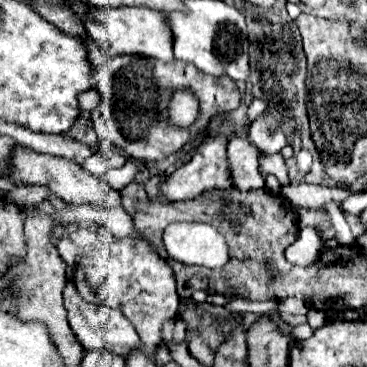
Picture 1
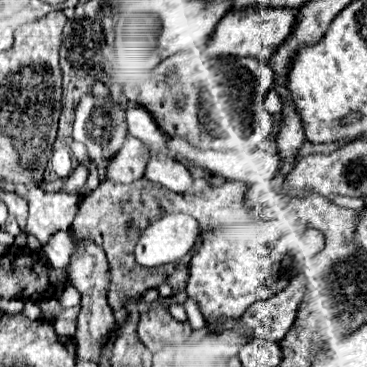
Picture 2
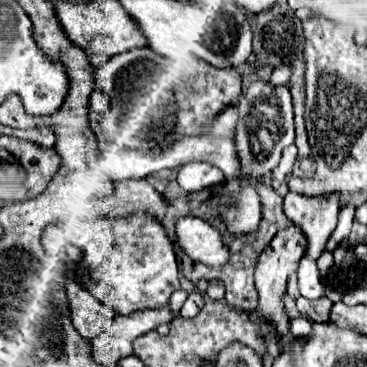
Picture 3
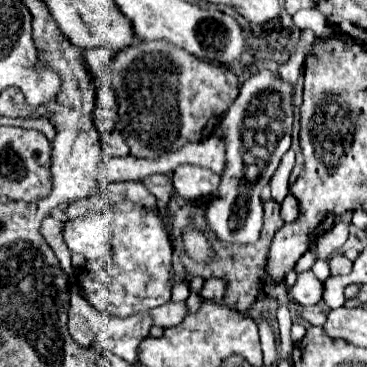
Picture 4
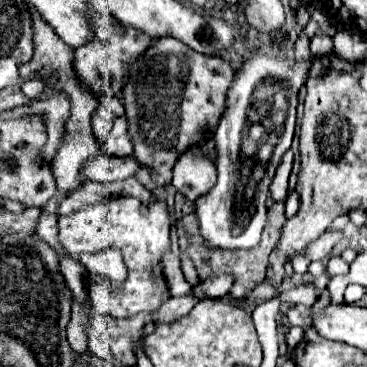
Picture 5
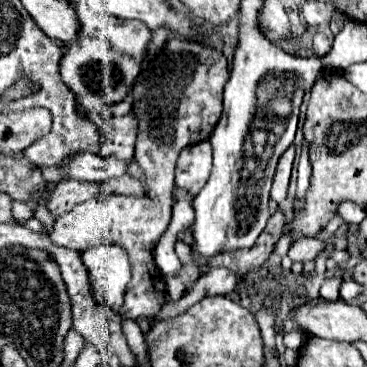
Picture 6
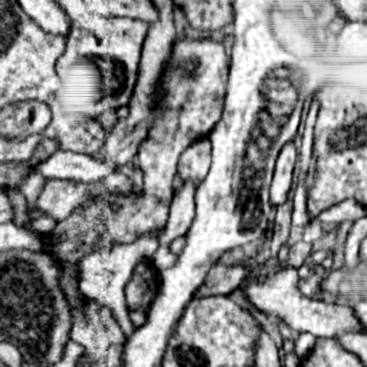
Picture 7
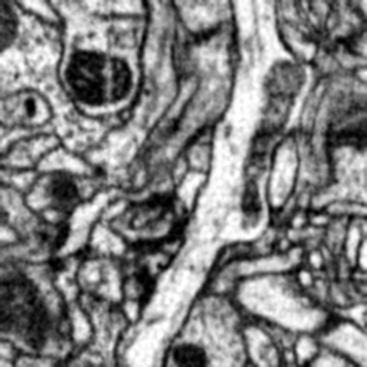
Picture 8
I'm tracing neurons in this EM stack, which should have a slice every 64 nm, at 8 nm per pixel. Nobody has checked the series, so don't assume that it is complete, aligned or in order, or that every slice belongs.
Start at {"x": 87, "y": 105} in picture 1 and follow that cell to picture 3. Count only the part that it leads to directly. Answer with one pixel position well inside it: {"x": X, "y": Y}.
{"x": 100, "y": 104}

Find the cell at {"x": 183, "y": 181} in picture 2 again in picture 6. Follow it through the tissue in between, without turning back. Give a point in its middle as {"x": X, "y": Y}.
{"x": 194, "y": 167}

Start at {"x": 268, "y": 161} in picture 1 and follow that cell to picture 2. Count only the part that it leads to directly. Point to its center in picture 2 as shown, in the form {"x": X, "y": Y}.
{"x": 80, "y": 176}

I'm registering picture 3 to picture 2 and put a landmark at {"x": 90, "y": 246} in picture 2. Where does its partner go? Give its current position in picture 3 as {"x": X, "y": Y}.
{"x": 277, "y": 246}

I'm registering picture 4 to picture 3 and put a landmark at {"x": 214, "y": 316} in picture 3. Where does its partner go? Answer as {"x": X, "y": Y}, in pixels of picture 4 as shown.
{"x": 211, "y": 321}

